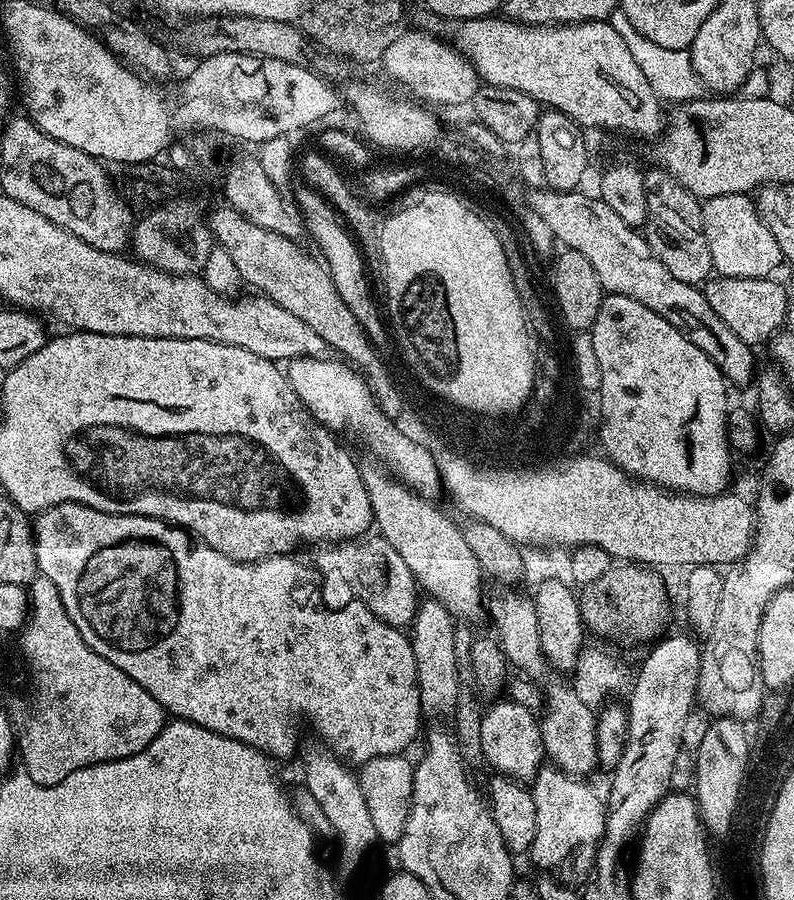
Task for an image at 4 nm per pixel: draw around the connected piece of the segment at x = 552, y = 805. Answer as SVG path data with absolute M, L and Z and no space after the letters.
M544 766L530 782L534 811L538 814L530 859L540 870L560 868L561 877L570 875L572 868L579 864L591 865L596 859L600 840L604 837L605 801L590 785L580 780L583 779L555 766Z

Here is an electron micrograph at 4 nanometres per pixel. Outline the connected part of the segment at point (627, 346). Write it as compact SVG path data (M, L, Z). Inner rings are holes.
M605 295L601 302L601 309L598 310L597 320L590 329L590 335L594 342L594 354L598 354L598 366L600 367L600 392L602 406L602 426L598 433L598 439L604 443L603 455L611 460L613 464L620 467L624 472L633 478L639 478L644 482L651 482L658 488L669 492L683 492L686 496L719 496L727 493L728 479L732 476L732 459L734 453L728 446L728 414L730 403L728 404L729 385L726 383L724 375L720 372L694 342L690 342L666 318L654 314L654 310L646 310L642 302L634 302L634 298L625 296Z

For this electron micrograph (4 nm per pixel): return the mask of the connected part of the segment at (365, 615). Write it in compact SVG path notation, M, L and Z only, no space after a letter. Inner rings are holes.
M59 504L39 513L34 520L34 539L39 575L54 582L61 592L62 605L77 627L78 634L90 649L118 666L118 669L138 682L143 690L153 695L169 717L189 720L191 724L202 726L214 734L240 740L277 761L295 754L296 727L300 720L309 720L313 730L324 739L321 741L341 760L352 766L363 766L379 756L407 753L407 748L415 742L416 735L420 732L422 709L411 639L401 629L382 622L382 618L375 616L361 600L352 598L349 599L349 604L344 604L341 608L328 609L320 597L321 577L315 567L308 565L307 568L302 561L294 560L293 555L265 556L259 560L231 560L209 544L197 542L192 533L177 528L175 524L167 524L165 520L155 520L149 516L106 514L90 510L90 506L81 504Z

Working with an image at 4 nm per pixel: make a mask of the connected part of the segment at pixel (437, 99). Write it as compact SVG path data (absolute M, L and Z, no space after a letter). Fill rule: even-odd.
M423 30L404 31L398 42L394 42L390 50L386 50L382 67L390 79L397 80L404 88L409 88L417 101L428 106L445 104L448 108L456 108L459 104L471 105L474 94L482 87L482 81L476 75L474 66L462 53L456 51L451 43Z

